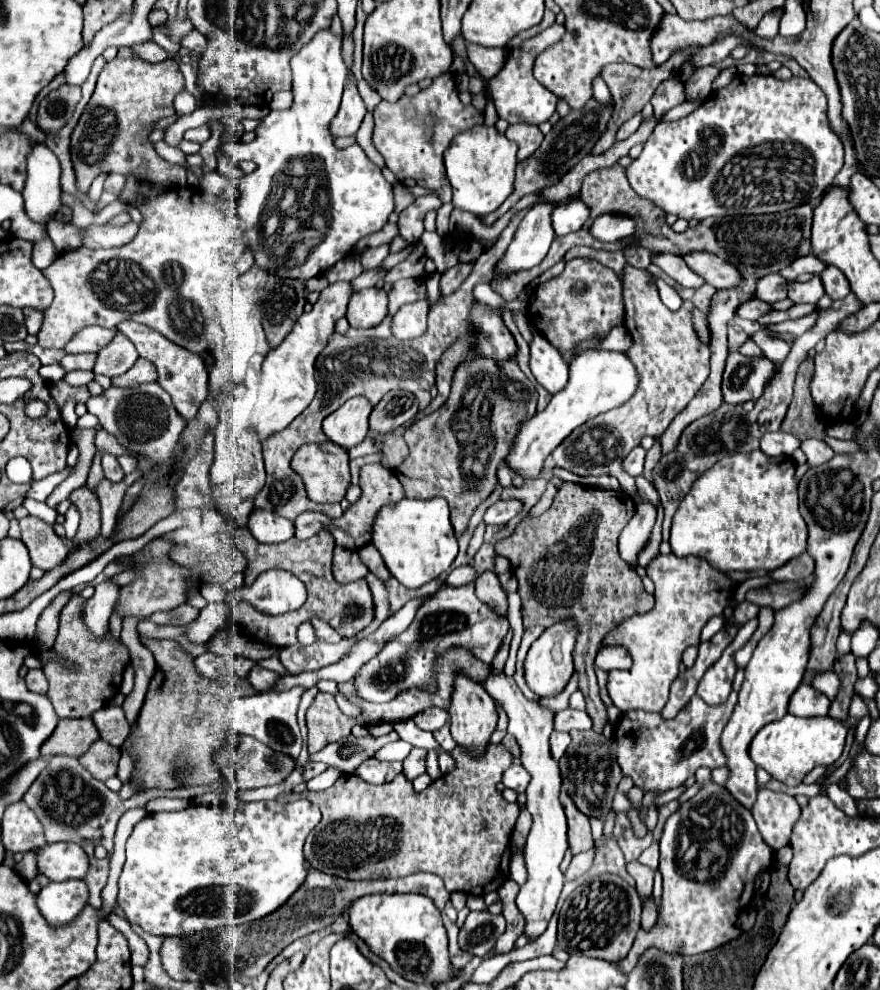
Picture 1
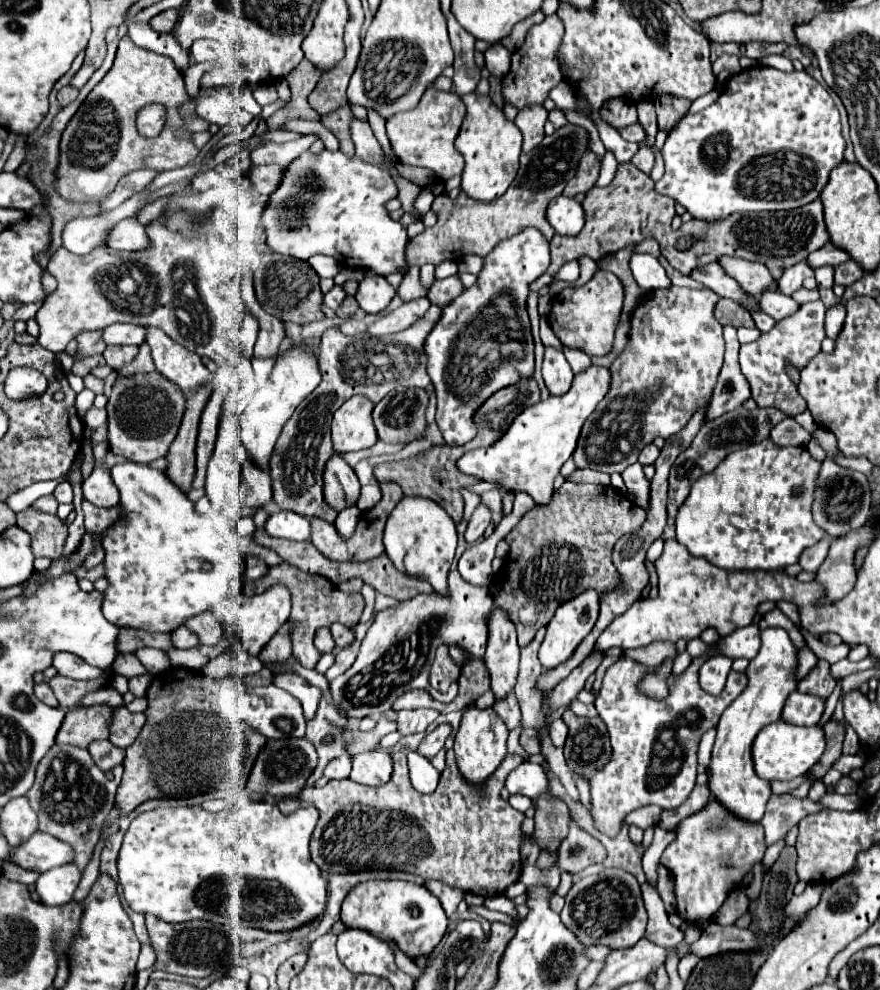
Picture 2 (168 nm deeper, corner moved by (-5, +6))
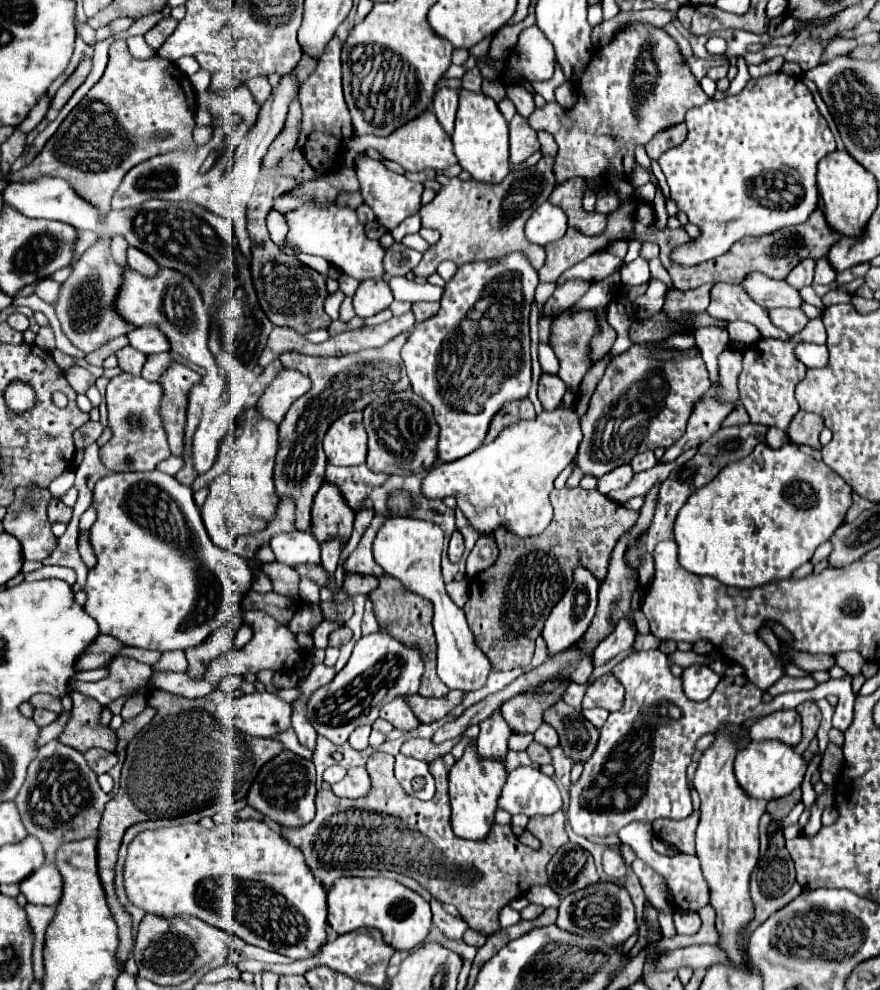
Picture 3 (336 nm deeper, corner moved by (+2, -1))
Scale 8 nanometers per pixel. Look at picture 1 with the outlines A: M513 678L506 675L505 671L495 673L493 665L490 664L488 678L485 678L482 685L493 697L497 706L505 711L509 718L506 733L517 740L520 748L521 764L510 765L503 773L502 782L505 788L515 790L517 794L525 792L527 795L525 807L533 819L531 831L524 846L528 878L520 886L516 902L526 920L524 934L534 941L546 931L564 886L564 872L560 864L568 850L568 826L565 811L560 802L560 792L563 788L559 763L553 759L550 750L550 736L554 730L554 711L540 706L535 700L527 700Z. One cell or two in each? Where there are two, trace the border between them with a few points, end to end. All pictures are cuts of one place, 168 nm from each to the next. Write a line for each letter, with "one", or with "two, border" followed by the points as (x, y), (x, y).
A: two, border (521, 763), (529, 775), (529, 782), (525, 791)

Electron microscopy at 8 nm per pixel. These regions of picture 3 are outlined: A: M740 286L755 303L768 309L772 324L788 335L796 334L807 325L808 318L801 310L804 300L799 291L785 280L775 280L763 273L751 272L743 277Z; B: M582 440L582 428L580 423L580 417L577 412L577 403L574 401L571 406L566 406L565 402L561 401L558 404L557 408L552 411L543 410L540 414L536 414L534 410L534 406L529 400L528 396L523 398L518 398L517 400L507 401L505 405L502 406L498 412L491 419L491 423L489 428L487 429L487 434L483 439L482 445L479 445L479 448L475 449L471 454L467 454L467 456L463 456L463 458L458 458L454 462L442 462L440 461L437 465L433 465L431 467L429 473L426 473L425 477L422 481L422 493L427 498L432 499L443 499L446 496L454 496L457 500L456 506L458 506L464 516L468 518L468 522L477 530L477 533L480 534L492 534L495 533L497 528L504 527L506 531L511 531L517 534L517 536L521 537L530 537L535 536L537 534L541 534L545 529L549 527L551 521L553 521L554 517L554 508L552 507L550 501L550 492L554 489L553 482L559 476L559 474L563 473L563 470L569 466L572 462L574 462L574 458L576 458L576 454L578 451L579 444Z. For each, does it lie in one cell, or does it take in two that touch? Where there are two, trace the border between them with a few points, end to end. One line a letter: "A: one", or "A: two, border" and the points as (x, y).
A: two, border (800, 307), (777, 306), (768, 309)
B: two, border (536, 414), (533, 418), (518, 419), (510, 423), (491, 441), (483, 443)

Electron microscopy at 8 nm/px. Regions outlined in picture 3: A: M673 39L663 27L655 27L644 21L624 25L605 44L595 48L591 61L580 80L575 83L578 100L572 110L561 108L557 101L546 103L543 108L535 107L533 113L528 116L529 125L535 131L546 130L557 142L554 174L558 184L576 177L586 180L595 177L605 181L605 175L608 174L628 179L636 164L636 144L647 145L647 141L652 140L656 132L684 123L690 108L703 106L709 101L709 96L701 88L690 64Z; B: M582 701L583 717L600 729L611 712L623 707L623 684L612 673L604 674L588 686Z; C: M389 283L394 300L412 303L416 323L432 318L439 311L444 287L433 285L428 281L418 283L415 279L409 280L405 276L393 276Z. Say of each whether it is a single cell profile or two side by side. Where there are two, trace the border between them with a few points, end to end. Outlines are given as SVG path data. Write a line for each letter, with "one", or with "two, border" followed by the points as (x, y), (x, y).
A: one
B: two, border (582, 709), (598, 706), (603, 707), (609, 713)
C: two, border (439, 301), (420, 300), (412, 303)

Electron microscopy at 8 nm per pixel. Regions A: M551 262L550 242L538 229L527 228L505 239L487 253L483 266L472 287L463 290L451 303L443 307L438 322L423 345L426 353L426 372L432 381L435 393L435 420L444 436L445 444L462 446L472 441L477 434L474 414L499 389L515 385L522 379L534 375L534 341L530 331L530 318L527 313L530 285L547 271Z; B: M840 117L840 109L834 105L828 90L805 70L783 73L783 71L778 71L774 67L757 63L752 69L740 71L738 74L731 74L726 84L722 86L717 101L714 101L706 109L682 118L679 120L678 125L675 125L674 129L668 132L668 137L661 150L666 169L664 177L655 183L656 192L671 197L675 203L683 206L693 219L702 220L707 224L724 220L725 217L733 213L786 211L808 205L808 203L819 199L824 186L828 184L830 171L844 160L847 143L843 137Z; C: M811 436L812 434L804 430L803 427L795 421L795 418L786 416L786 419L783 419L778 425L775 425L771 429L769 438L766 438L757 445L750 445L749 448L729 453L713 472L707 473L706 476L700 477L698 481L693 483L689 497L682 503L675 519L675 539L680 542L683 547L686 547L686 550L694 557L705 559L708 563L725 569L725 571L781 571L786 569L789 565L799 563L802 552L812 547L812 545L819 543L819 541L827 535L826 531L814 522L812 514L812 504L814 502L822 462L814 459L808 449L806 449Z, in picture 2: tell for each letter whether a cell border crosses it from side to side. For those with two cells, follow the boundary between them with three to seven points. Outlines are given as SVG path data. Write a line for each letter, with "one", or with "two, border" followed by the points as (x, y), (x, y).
A: one
B: one
C: two, border (768, 438), (771, 438), (780, 446), (805, 446)

